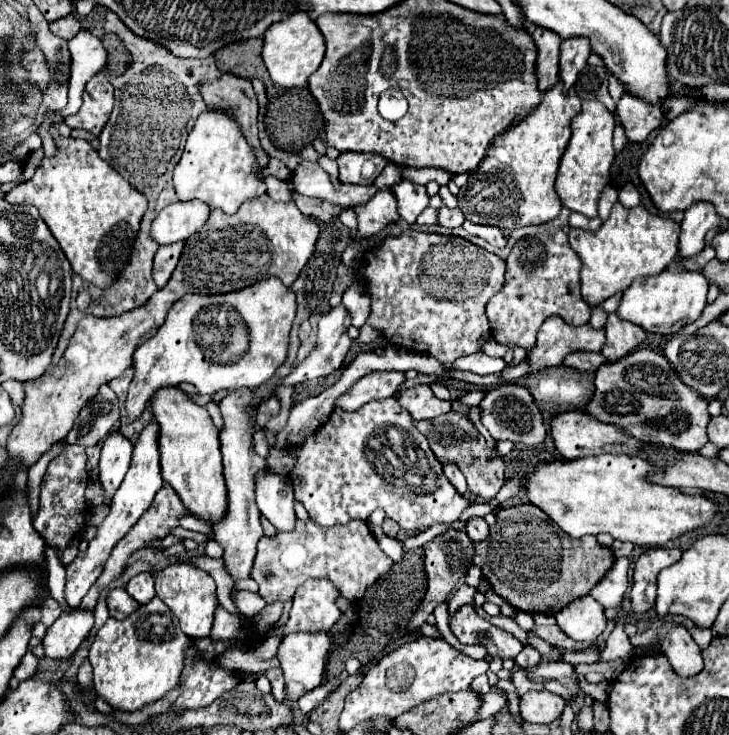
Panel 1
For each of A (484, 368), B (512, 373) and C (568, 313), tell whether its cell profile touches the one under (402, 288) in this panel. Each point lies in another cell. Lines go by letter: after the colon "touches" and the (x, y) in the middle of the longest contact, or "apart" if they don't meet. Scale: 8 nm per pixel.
A: touches (464, 356)
B: apart
C: touches (494, 295)

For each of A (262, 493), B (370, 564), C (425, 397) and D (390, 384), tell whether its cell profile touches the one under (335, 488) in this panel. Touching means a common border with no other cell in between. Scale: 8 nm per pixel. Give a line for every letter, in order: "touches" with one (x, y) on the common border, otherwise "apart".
A: touches (291, 488)
B: touches (337, 525)
C: touches (405, 410)
D: touches (364, 405)

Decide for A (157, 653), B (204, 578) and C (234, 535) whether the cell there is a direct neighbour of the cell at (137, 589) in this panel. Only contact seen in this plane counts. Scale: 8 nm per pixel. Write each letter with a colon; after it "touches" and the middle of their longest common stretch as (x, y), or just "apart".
A: touches (148, 601)
B: touches (154, 587)
C: apart

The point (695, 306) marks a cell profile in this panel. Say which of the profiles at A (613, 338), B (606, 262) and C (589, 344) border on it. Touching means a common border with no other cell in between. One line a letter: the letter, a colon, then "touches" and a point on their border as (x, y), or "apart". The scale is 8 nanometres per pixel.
A: touches (631, 322)
B: touches (648, 276)
C: apart

